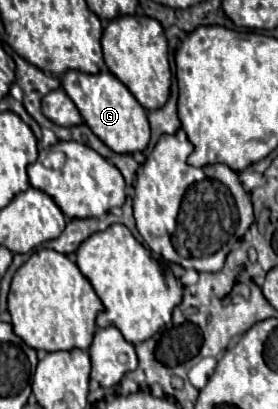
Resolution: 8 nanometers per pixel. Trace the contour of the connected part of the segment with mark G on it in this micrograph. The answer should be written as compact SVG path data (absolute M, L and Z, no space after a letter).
M68 71L62 77L62 87L64 87L66 95L74 101L84 123L114 153L136 153L136 151L144 151L148 147L150 125L148 125L146 111L136 101L136 97L110 71L102 71L98 75Z

